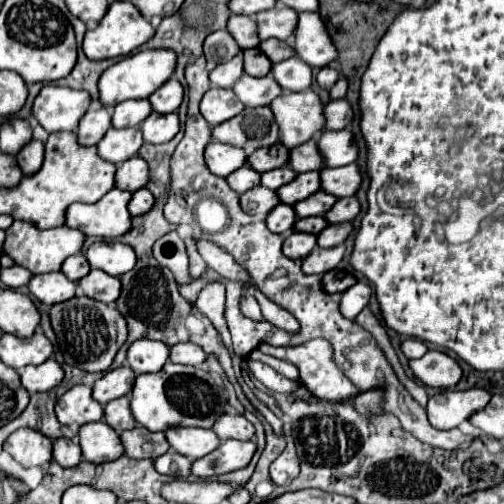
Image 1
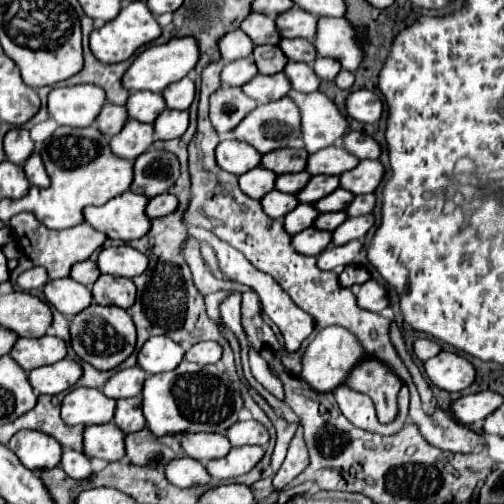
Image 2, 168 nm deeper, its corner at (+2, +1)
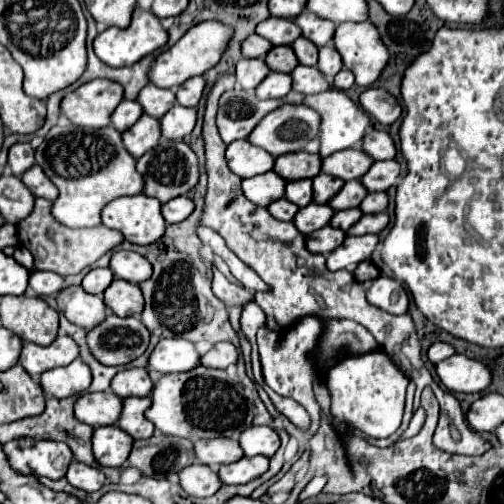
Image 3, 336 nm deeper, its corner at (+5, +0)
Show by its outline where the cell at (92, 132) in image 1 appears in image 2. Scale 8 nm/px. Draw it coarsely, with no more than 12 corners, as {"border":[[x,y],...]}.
{"border":[[105,104],[97,128],[115,136],[127,124],[125,106]]}

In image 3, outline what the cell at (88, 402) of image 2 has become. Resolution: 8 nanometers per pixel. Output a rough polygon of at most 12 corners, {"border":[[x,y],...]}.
{"border":[[110,391],[80,395],[74,417],[114,425],[122,399]]}

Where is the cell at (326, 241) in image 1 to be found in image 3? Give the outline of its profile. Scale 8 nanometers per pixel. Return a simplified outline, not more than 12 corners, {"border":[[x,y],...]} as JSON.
{"border":[[386,213],[362,215],[346,235],[380,233],[388,225]]}

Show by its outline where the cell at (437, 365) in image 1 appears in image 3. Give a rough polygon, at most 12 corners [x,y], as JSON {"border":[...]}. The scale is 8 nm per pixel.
{"border":[[458,353],[436,363],[452,393],[484,391],[486,365]]}

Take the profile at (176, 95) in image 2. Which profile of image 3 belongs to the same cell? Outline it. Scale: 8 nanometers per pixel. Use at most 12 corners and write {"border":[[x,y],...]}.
{"border":[[192,77],[176,89],[182,107],[196,107],[204,79]]}

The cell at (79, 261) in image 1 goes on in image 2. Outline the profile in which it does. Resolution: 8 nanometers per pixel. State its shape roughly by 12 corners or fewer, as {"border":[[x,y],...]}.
{"border":[[93,260],[79,262],[71,278],[89,286],[97,282],[101,272]]}

